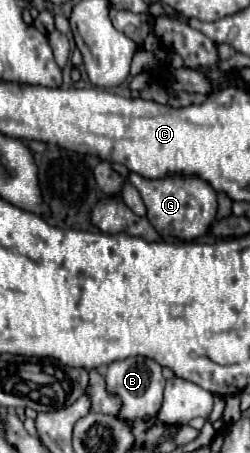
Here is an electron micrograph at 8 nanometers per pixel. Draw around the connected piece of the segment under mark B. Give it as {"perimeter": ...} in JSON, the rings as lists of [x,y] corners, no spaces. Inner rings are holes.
{"perimeter":[[[135,356],[135,358],[125,358],[109,364],[105,372],[105,384],[107,384],[107,392],[121,400],[121,410],[117,412],[121,420],[129,420],[129,422],[151,420],[157,416],[163,404],[165,378],[161,376],[161,366],[151,358]]]}

